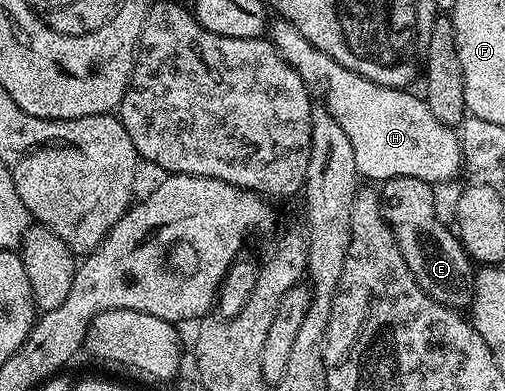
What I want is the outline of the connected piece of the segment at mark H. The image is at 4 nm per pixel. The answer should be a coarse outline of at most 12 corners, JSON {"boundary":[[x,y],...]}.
{"boundary":[[282,19],[269,40],[323,85],[360,178],[439,187],[458,132],[418,92],[341,67]]}

